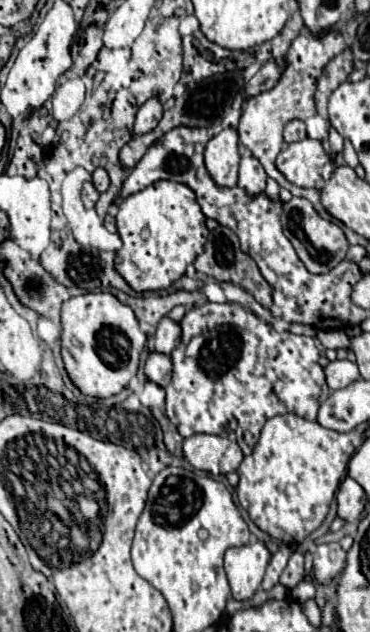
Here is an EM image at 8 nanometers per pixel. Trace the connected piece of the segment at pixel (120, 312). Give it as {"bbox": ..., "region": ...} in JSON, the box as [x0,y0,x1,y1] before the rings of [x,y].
{"bbox":[62,293,146,399],"region":[[[84,293],[80,297],[72,297],[62,305],[62,359],[70,381],[90,397],[108,399],[120,393],[128,381],[136,375],[140,353],[146,345],[146,333],[138,327],[138,319],[134,311],[120,303],[112,293]]]}

